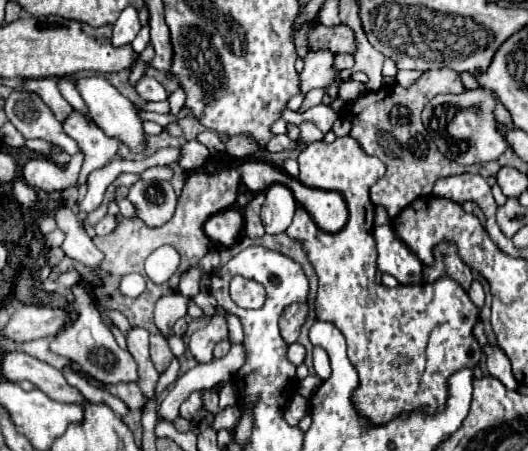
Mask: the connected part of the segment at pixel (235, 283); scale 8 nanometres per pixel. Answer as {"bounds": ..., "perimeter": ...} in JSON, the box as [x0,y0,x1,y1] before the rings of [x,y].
{"bounds":[229,277,265,309],"perimeter":[[[243,277],[231,279],[229,291],[231,291],[231,299],[243,309],[259,309],[265,303],[265,289],[251,279],[243,279]]]}

